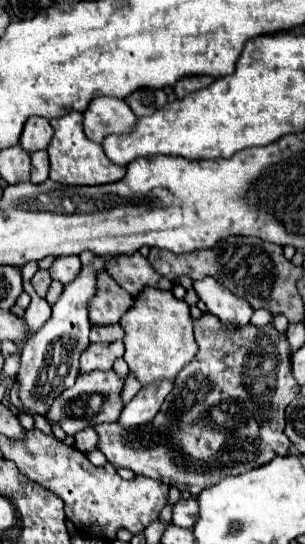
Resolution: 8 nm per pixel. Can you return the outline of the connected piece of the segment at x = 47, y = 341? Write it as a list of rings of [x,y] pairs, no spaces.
[[[101,255],[95,257],[89,265],[81,267],[81,273],[77,279],[65,285],[63,295],[53,305],[51,319],[27,341],[23,355],[21,355],[21,369],[19,369],[19,385],[21,385],[21,399],[27,407],[27,413],[41,413],[45,415],[49,409],[49,403],[57,395],[61,395],[67,387],[71,387],[79,375],[79,357],[89,347],[89,317],[87,317],[87,305],[93,299],[97,291],[97,273],[105,269],[107,261],[115,259],[115,255]]]

